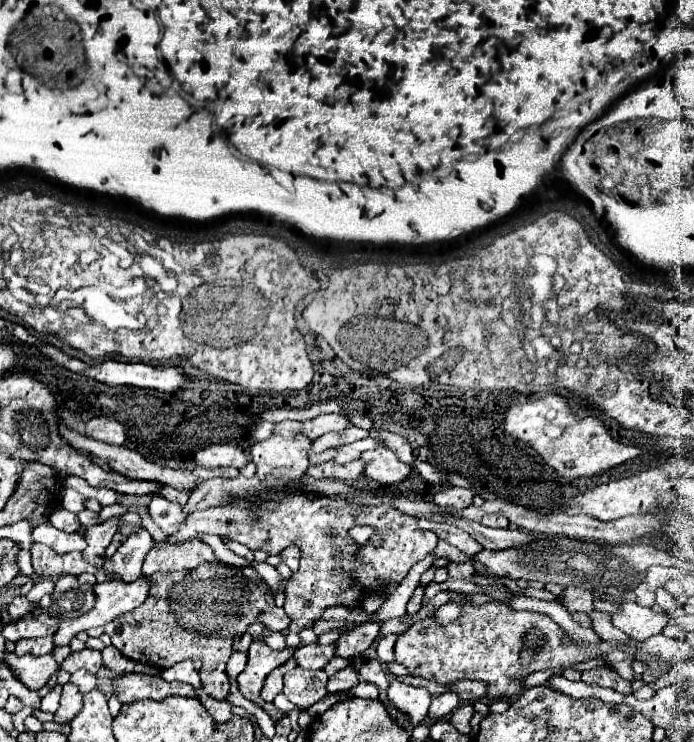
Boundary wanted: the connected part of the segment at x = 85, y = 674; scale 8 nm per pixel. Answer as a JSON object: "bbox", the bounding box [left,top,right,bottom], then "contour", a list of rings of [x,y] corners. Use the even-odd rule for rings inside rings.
{"bbox":[70,670,98,694],"contour":[[[78,670],[78,672],[72,674],[70,680],[80,688],[82,694],[86,694],[86,692],[90,692],[90,690],[96,688],[96,680],[98,680],[98,678],[96,678],[94,674],[90,674],[88,670]]]}

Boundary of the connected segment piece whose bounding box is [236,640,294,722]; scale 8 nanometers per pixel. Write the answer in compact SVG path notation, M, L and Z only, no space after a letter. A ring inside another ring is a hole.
M254 640L248 650L248 664L246 664L244 672L236 678L242 696L252 700L256 706L260 706L272 718L272 722L278 722L284 714L272 702L264 702L260 698L260 690L264 686L266 676L276 666L280 666L288 658L292 658L292 654L294 654L294 648L290 648L290 646L286 646L282 650L272 650L268 644Z

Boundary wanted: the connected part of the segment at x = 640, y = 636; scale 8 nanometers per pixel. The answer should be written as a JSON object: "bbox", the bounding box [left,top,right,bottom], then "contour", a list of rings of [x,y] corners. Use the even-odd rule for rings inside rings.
{"bbox":[612,600,668,642],"contour":[[[624,600],[618,612],[612,612],[612,624],[620,628],[628,638],[644,642],[654,634],[660,634],[662,628],[668,624],[666,614],[656,614],[650,608],[638,606],[636,602]]]}

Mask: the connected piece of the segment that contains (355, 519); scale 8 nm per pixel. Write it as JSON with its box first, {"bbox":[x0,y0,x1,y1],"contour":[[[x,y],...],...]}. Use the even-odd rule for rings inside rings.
{"bbox":[168,494,438,632],"contour":[[[288,494],[278,500],[236,502],[228,506],[212,506],[196,510],[188,516],[186,524],[168,538],[168,542],[184,542],[200,538],[202,532],[234,538],[251,550],[263,550],[277,555],[291,544],[298,542],[302,550],[300,568],[286,582],[286,614],[290,616],[290,632],[310,628],[322,610],[334,604],[360,606],[362,600],[378,592],[384,582],[400,582],[414,562],[432,552],[438,544],[438,536],[432,530],[418,528],[418,520],[396,510],[390,504],[362,506],[338,498],[312,498],[308,494]],[[354,524],[370,524],[384,536],[384,546],[358,546],[350,536],[348,528]]]}

